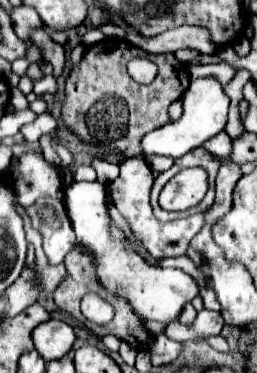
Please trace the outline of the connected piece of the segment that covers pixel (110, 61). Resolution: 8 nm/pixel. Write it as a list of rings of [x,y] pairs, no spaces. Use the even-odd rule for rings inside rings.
[[[110,38],[86,48],[82,62],[70,70],[64,84],[62,120],[80,142],[98,148],[102,154],[120,152],[126,158],[140,158],[144,156],[142,138],[170,122],[168,106],[178,100],[188,90],[188,86],[188,64],[178,62],[174,54],[154,56],[122,38]],[[132,58],[146,58],[158,66],[158,74],[152,84],[142,86],[130,78],[126,64]]]

